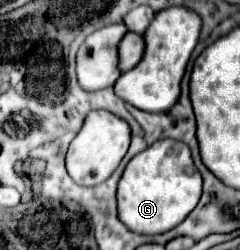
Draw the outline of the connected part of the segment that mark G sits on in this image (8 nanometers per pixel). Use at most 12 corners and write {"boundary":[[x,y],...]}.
{"boundary":[[183,142],[125,168],[119,220],[137,234],[181,224],[201,198]]}

